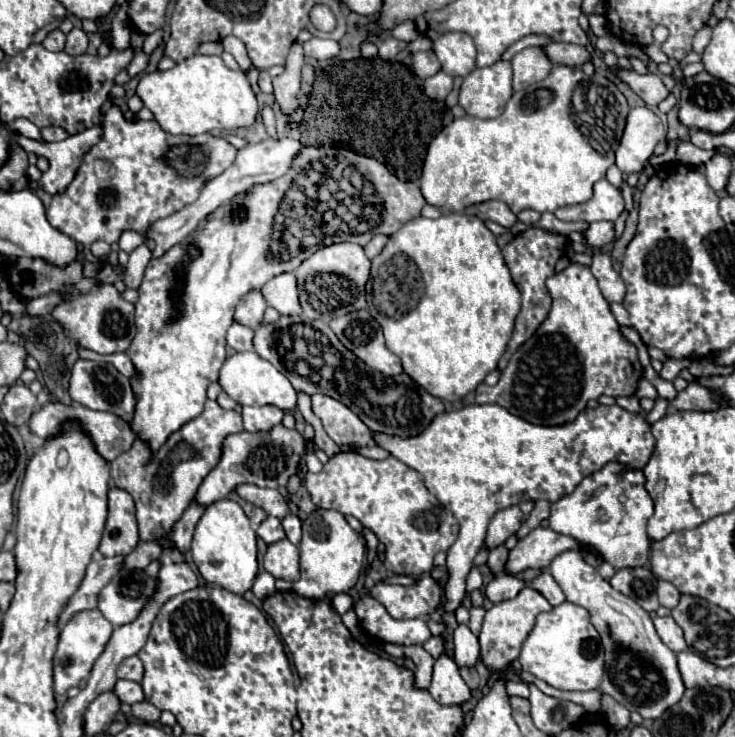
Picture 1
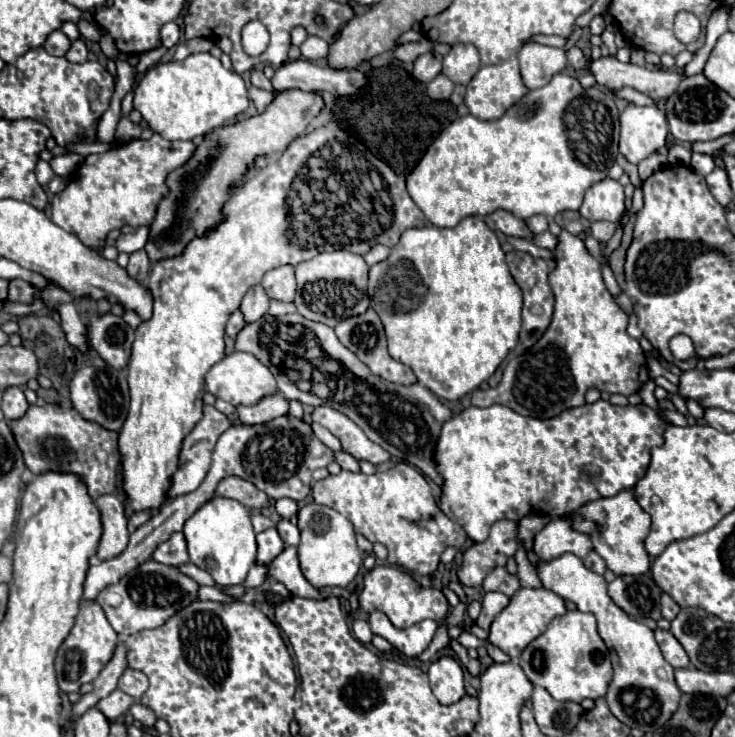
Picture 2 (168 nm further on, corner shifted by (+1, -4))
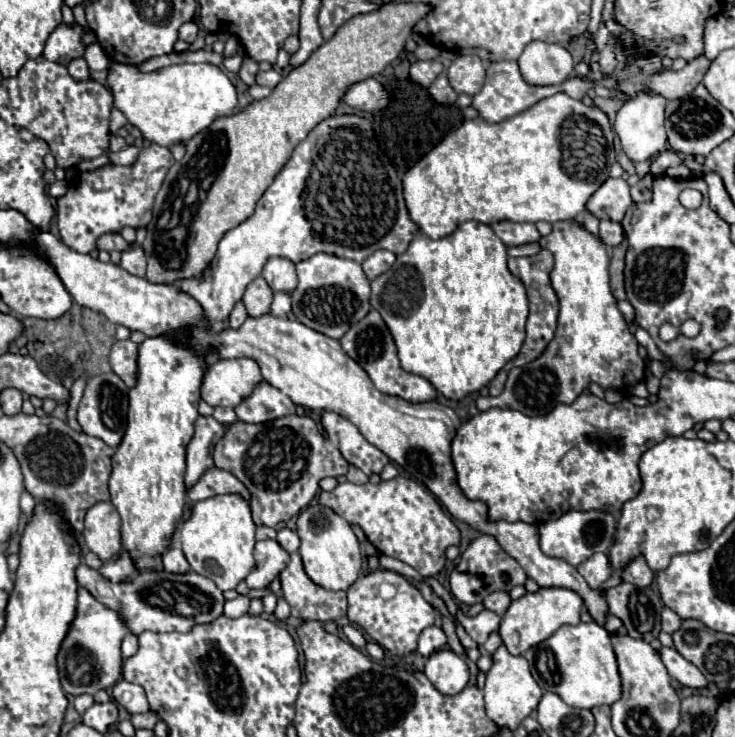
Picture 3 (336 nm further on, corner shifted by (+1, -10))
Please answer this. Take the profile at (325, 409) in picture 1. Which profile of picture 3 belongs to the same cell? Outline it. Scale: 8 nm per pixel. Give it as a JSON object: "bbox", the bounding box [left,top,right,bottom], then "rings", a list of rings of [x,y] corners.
{"bbox":[322,413,390,475],"rings":[[[336,413],[322,415],[322,427],[326,431],[328,441],[344,455],[350,465],[356,465],[366,475],[380,473],[382,467],[390,461],[382,451],[378,451],[372,443],[368,443],[356,425]]]}

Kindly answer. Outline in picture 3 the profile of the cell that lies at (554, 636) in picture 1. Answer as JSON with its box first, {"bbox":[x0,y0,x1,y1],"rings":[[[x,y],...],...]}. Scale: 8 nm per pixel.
{"bbox":[524,621,620,709],"rings":[[[594,621],[562,625],[552,637],[528,649],[524,657],[528,659],[532,677],[540,683],[540,689],[560,695],[560,699],[570,707],[592,709],[596,705],[612,705],[620,699],[620,675],[610,637],[608,631]]]}

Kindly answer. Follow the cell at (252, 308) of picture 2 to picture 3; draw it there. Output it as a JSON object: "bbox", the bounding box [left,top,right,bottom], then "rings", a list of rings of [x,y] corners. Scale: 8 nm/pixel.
{"bbox":[242,277,272,317],"rings":[[[258,277],[254,279],[248,287],[246,287],[246,293],[242,297],[242,303],[246,305],[246,311],[250,317],[260,317],[260,315],[266,315],[270,311],[270,305],[272,305],[272,289],[268,287],[268,283]]]}

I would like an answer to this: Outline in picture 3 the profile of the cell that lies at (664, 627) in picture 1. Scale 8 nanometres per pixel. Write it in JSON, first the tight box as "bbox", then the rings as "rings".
{"bbox":[660,647,708,687],"rings":[[[662,647],[660,657],[662,657],[662,663],[666,665],[670,677],[680,681],[684,687],[704,687],[708,683],[704,679],[704,675],[700,671],[696,671],[696,667],[692,667],[692,663],[688,663],[682,655],[676,655],[674,647]]]}

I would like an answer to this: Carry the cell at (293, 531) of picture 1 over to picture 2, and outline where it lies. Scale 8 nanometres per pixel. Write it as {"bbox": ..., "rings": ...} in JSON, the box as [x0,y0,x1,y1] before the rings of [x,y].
{"bbox":[276,519,300,547],"rings":[[[280,519],[278,525],[276,525],[276,529],[278,529],[278,533],[280,533],[280,537],[282,537],[282,541],[284,541],[286,545],[296,547],[296,545],[300,543],[300,531],[298,531],[298,527],[296,527],[292,521]]]}

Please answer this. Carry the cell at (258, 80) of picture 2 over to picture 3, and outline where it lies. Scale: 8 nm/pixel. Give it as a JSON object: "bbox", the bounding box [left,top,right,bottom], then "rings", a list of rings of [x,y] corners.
{"bbox":[240,59,258,87],"rings":[[[244,59],[244,63],[242,63],[242,67],[240,67],[240,79],[248,85],[248,87],[252,87],[252,85],[256,85],[256,73],[258,73],[258,63],[256,61],[252,61],[252,59]]]}

